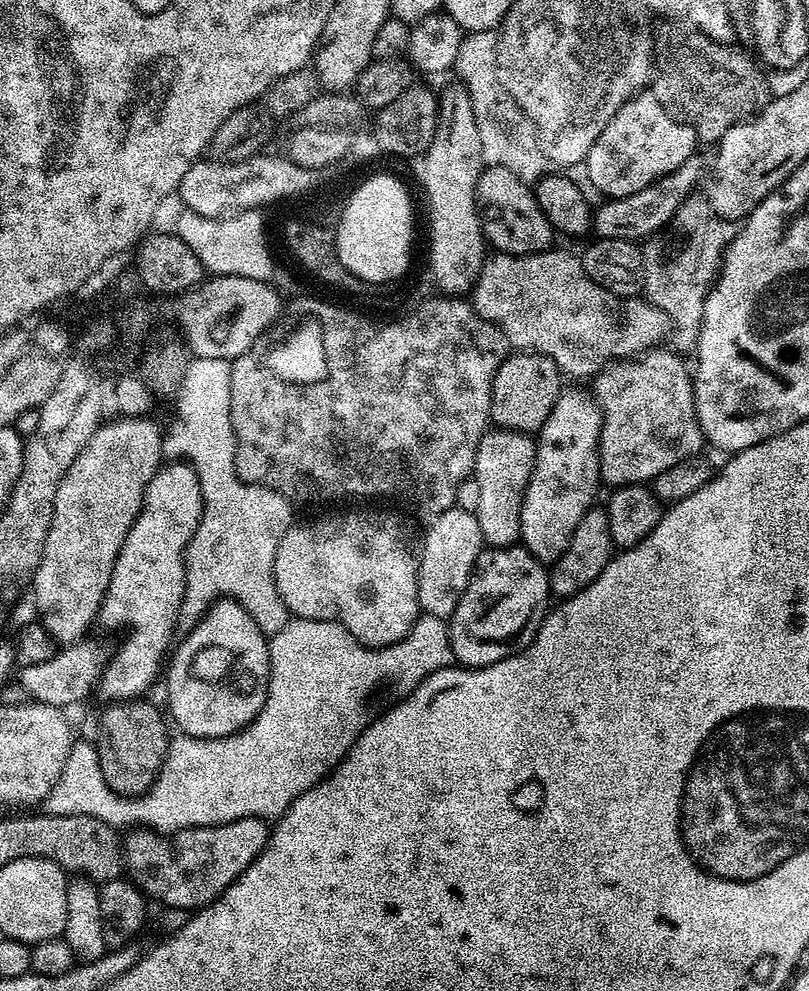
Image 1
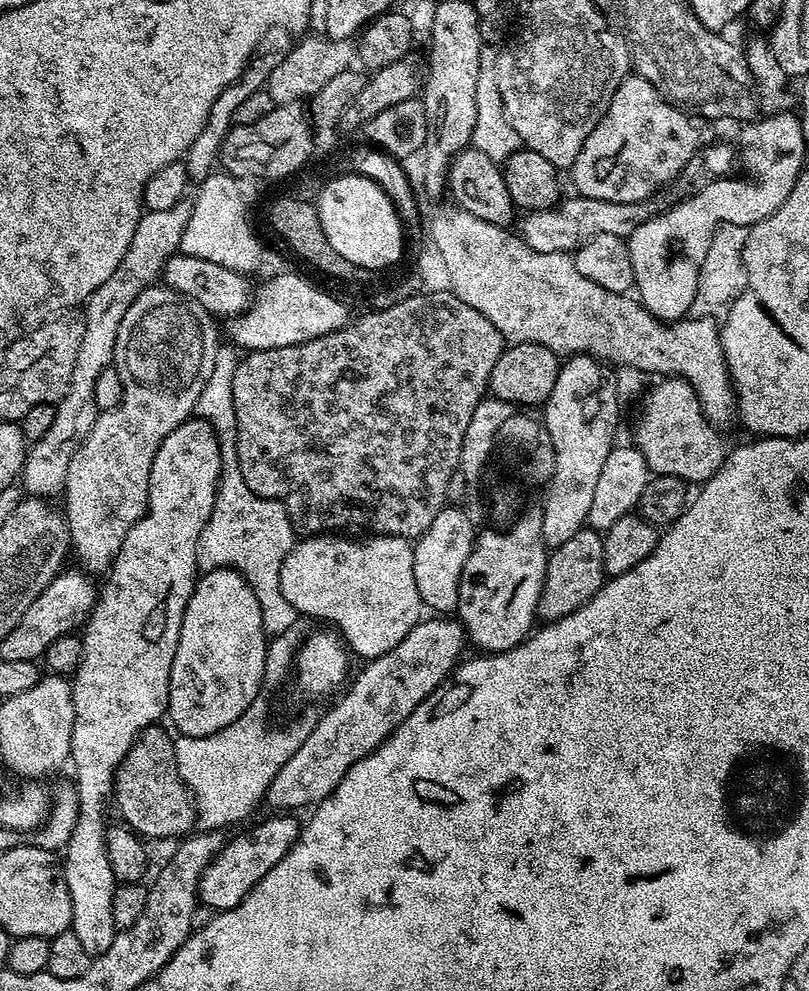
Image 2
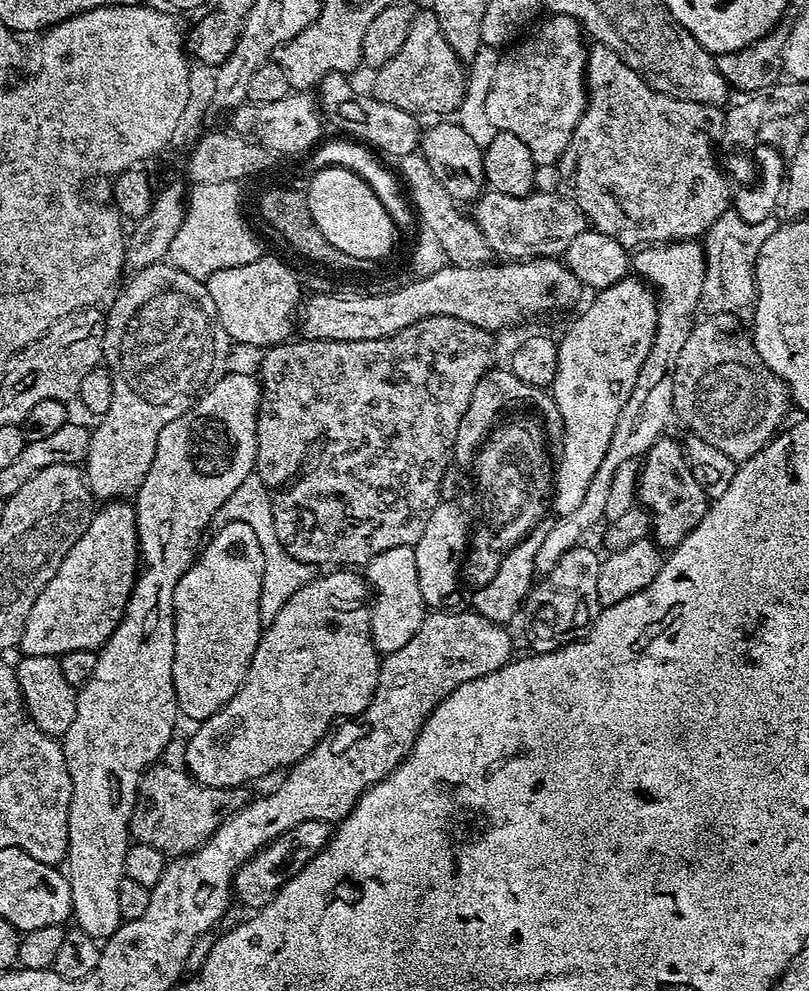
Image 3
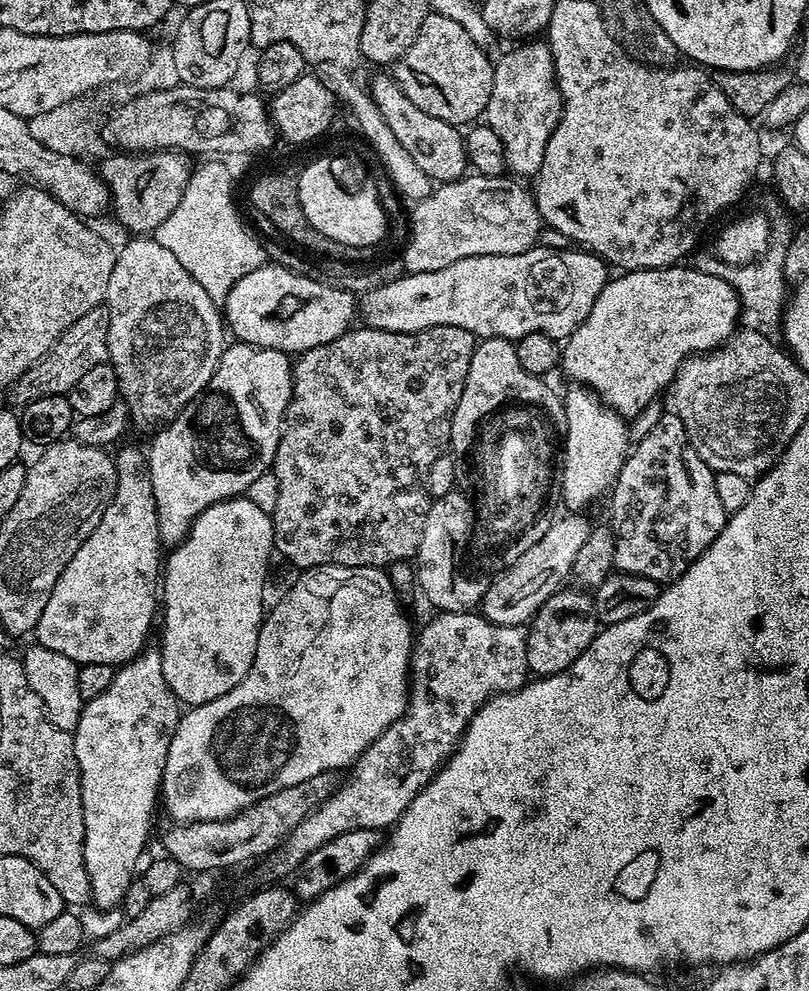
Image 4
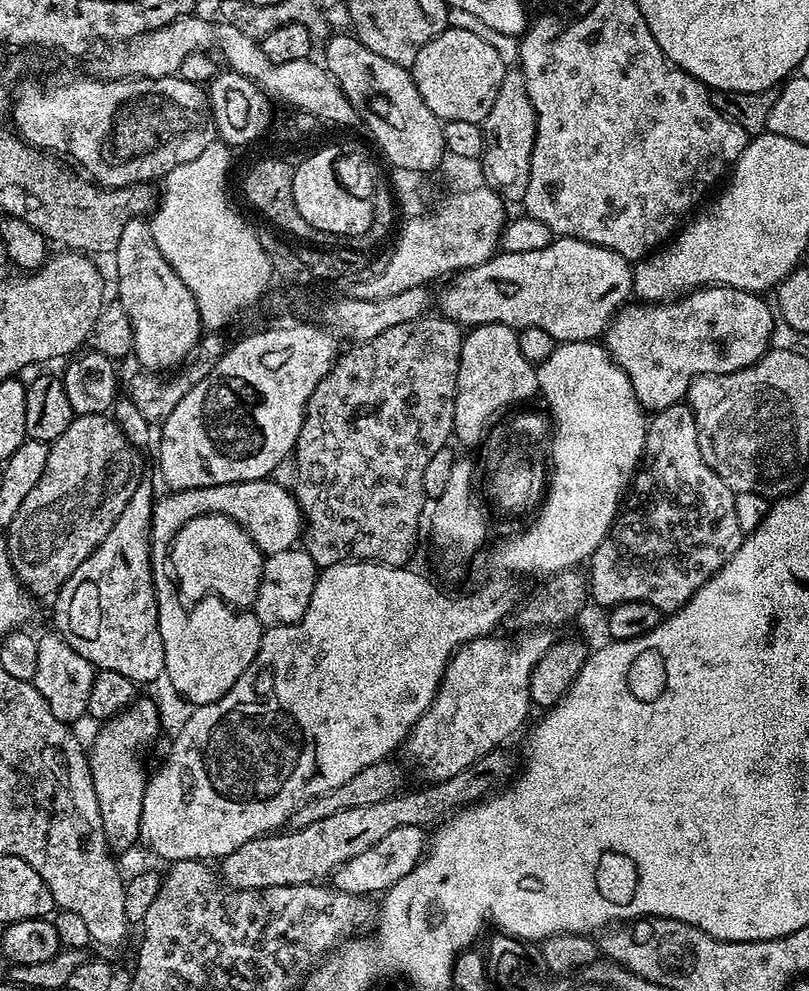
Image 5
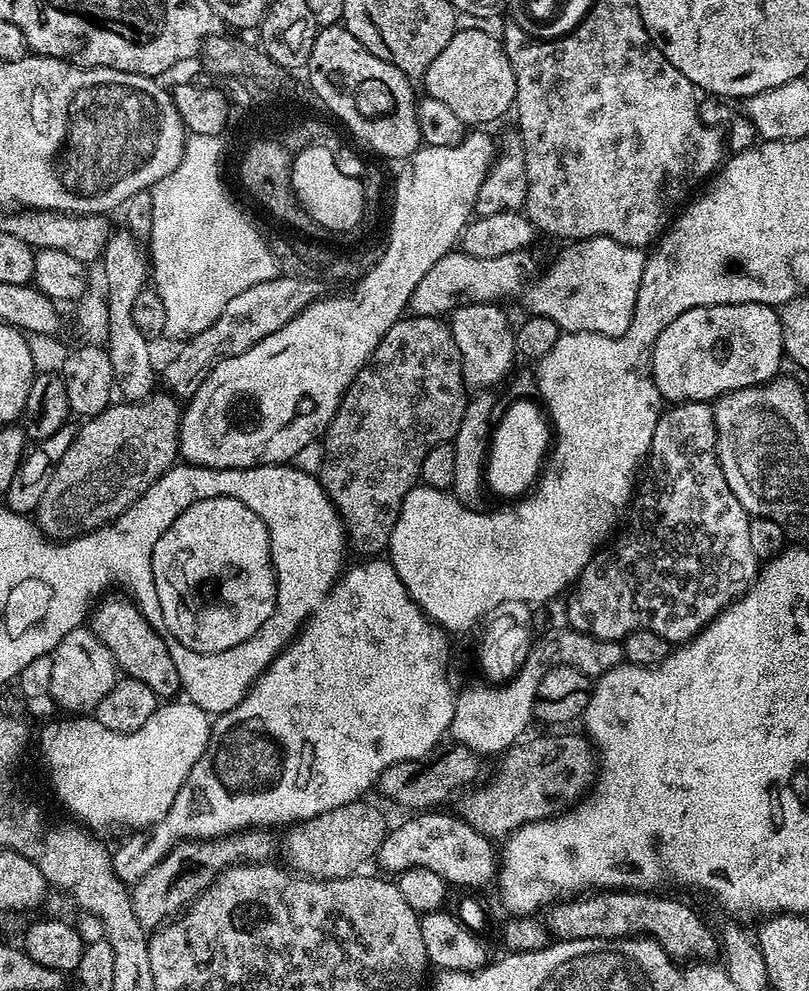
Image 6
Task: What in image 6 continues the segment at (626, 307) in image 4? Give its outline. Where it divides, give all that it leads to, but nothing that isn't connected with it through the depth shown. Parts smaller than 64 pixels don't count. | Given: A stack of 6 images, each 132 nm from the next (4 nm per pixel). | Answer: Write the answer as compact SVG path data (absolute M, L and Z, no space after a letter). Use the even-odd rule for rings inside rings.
M707 304L678 314L678 318L658 334L652 346L652 381L658 386L661 397L672 404L715 402L727 392L776 379L781 371L780 360L784 359L780 313L773 305Z

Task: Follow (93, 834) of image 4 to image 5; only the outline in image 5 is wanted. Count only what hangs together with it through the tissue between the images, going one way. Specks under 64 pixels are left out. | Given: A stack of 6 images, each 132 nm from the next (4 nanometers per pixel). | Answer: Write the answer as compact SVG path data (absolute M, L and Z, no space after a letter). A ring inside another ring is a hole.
M137 698L123 708L117 716L103 721L99 725L100 733L92 740L92 748L88 752L88 765L92 771L94 790L98 794L98 810L102 814L102 826L111 839L120 844L136 844L140 839L140 819L142 818L142 798L144 787L147 786L149 777L144 776L144 764L140 761L140 751L155 738L160 732L160 712L152 700Z

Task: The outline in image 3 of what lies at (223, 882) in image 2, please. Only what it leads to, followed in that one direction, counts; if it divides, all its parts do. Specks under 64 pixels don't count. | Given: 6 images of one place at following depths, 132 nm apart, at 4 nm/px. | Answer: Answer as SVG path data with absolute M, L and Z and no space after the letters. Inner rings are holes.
M307 820L259 848L232 877L235 899L240 899L246 907L252 908L248 910L265 908L276 897L278 890L288 878L302 871L328 845L328 839L332 837L333 831L333 825L329 821Z

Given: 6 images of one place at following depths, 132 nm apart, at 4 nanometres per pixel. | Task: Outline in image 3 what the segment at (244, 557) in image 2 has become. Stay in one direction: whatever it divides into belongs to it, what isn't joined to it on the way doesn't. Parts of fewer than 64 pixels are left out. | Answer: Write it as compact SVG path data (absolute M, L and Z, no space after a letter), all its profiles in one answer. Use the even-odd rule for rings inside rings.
M255 474L248 476L246 482L242 482L242 486L238 486L238 490L234 490L234 494L230 494L230 498L226 498L226 502L218 510L215 523L223 526L235 520L246 522L246 526L250 526L254 530L254 534L257 535L258 542L262 546L264 573L260 587L260 622L261 625L267 626L274 622L278 610L282 610L282 606L286 606L286 602L290 602L290 597L298 594L298 590L302 590L302 586L306 586L313 580L314 568L311 564L303 564L290 558L290 554L286 554L282 542L278 542L278 534L274 534L272 499L260 476Z

